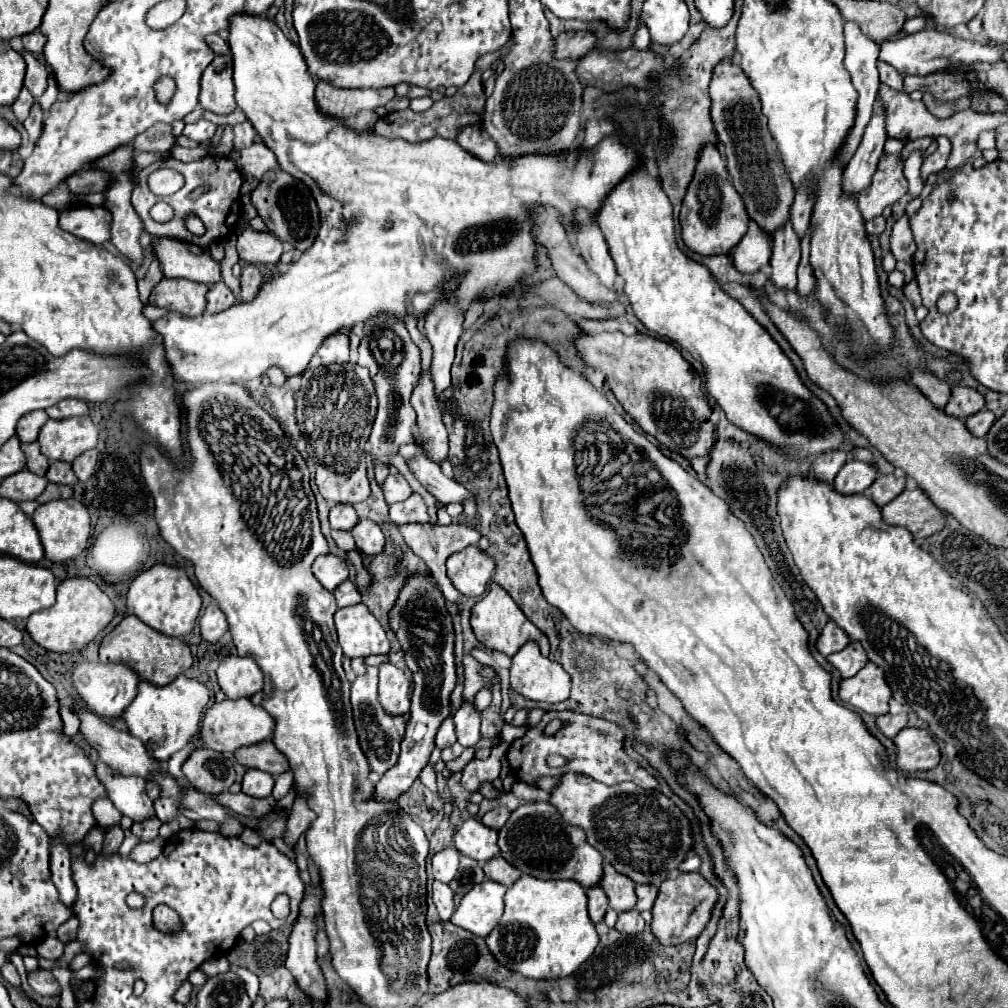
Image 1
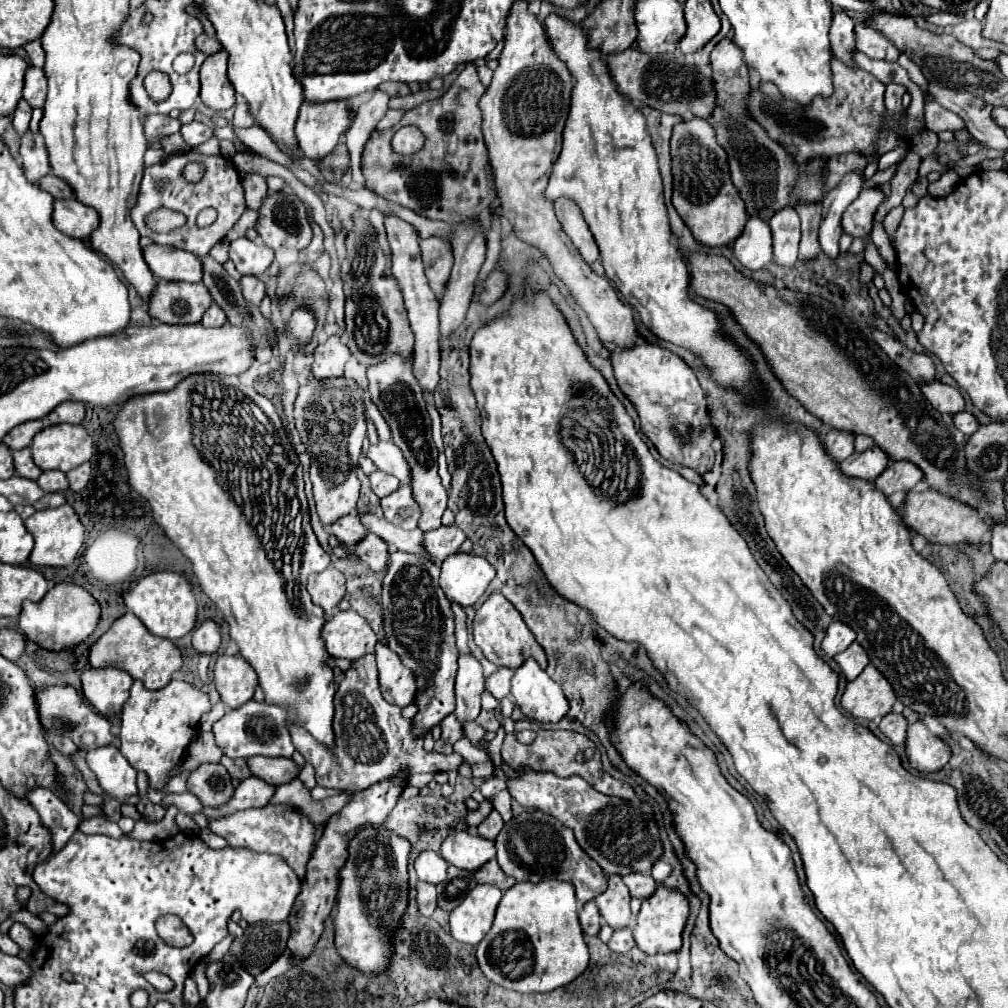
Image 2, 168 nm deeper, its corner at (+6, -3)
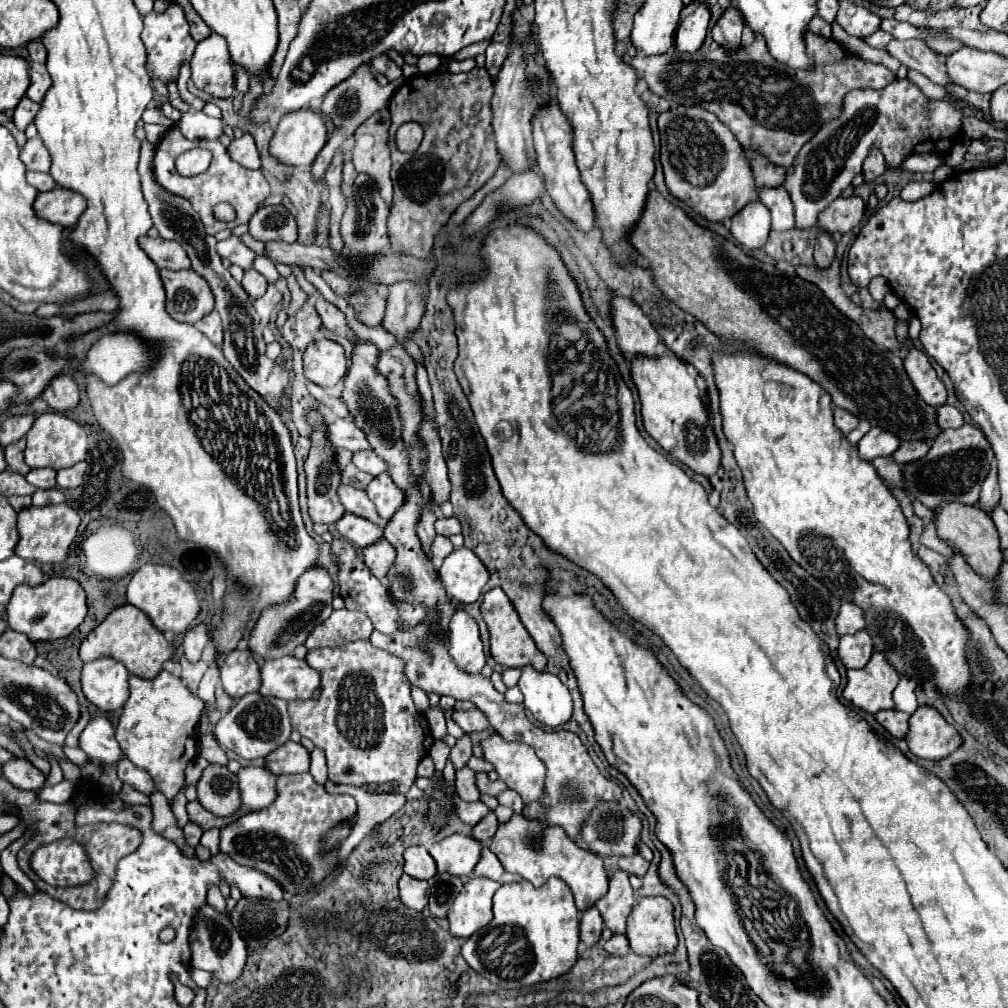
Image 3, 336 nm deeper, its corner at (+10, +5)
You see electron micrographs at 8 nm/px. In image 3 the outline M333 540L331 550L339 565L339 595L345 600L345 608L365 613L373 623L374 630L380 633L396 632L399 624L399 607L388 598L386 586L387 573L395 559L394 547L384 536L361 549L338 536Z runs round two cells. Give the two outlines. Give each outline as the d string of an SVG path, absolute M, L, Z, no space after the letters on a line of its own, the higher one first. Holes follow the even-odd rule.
M335 536L331 544L331 550L336 556L339 565L339 592L344 598L347 609L365 613L373 623L374 630L380 633L391 634L398 630L399 607L388 598L386 581L377 579L364 563L361 550L346 539Z
M383 536L378 541L360 549L366 567L377 579L386 581L388 570L395 559L395 550Z

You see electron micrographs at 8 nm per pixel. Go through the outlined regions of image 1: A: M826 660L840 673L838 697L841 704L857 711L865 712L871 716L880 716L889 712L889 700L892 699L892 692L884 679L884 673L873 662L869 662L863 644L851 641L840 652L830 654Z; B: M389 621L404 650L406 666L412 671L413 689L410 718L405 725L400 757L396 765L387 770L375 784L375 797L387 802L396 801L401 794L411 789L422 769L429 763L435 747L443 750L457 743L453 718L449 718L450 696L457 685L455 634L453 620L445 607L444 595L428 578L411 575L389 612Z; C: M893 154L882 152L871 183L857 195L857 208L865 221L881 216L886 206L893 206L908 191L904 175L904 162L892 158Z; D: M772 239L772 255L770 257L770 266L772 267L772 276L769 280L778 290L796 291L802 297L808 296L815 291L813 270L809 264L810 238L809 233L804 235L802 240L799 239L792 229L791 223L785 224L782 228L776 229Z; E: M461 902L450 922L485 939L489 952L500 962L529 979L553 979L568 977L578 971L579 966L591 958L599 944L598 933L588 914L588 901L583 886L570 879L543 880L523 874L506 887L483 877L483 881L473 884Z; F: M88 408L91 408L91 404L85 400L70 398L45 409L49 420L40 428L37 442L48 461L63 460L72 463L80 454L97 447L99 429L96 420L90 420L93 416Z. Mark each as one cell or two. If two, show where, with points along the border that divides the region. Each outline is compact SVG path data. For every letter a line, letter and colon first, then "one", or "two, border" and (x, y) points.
A: two, border (868, 660), (856, 673), (842, 679)
B: two, border (448, 717), (437, 728), (434, 736), (435, 746)
C: one
D: two, border (801, 240), (800, 259), (796, 268), (796, 290)
E: two, border (507, 887), (502, 896), (504, 905), (502, 914), (486, 938)
F: two, border (90, 414), (69, 417), (49, 419)

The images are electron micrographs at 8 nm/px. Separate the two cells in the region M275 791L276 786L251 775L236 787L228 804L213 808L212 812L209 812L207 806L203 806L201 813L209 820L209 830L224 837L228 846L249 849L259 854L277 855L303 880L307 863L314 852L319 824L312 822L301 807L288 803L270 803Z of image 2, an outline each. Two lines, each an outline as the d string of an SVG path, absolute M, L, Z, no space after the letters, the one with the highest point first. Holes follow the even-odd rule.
M251 775L236 787L234 796L228 804L221 808L213 808L212 812L209 812L207 806L203 806L201 813L204 813L206 819L209 820L233 815L238 811L259 809L270 804L275 791L276 786Z
M270 803L259 809L248 809L218 819L209 819L208 825L214 834L224 837L228 846L249 849L259 854L277 855L292 868L299 879L305 879L319 824L312 822L301 807L288 803Z

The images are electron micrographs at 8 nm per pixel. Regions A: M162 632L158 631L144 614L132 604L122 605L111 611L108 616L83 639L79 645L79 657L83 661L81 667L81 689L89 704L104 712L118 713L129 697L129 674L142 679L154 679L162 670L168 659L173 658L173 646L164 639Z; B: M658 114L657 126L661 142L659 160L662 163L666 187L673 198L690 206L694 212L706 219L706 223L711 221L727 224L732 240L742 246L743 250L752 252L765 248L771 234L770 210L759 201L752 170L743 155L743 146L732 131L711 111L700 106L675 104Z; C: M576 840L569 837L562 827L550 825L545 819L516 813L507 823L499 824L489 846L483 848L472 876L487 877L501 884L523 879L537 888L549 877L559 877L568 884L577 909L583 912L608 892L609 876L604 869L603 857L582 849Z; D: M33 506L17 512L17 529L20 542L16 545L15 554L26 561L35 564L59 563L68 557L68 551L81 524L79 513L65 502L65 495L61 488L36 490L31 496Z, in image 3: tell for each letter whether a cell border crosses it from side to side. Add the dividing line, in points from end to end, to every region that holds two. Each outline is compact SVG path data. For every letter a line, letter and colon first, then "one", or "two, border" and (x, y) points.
A: two, border (83, 662), (101, 656), (110, 656), (118, 660), (129, 673)
B: two, border (758, 200), (750, 200), (726, 223)
C: two, border (489, 846), (489, 849), (499, 860), (499, 863), (506, 870), (517, 874), (521, 878)
D: two, border (64, 502), (48, 503), (33, 506)

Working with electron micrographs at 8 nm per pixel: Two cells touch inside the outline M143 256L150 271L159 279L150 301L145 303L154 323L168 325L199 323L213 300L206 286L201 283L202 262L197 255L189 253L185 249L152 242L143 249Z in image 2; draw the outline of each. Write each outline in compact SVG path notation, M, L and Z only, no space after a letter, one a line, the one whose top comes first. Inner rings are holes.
M152 242L143 249L144 260L154 276L164 281L202 281L202 262L193 253L170 245Z
M158 280L150 301L145 304L154 323L190 325L199 323L212 303L212 296L201 282L187 283L185 281Z

